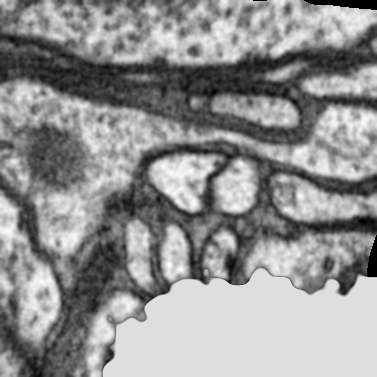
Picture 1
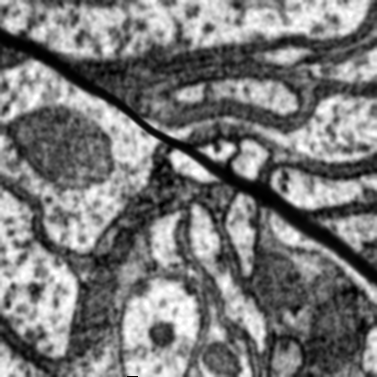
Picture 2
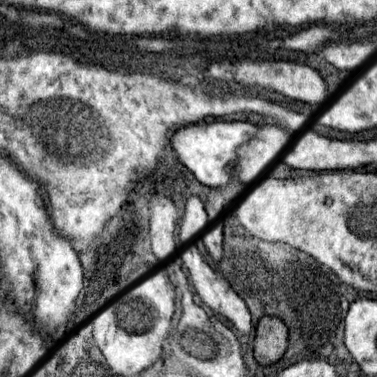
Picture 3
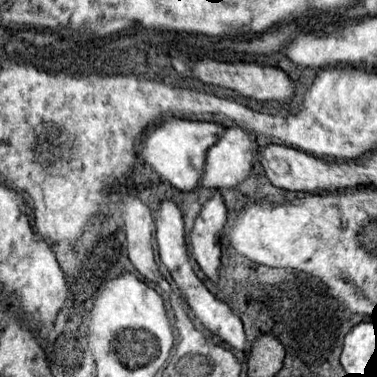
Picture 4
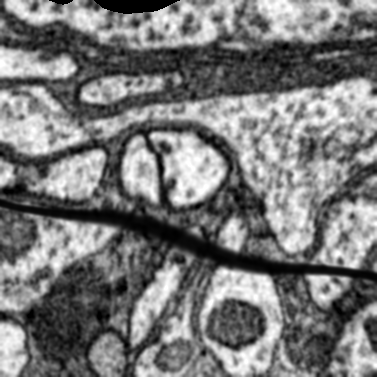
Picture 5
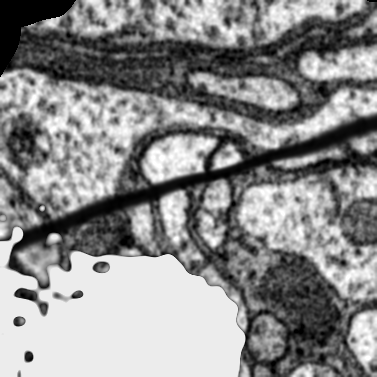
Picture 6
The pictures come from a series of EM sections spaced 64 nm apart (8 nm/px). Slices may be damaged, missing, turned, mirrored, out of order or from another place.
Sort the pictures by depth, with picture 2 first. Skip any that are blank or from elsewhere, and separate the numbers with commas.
2, 3, 1, 4, 5, 6

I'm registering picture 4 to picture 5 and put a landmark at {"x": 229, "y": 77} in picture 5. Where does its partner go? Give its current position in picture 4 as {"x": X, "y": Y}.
{"x": 122, "y": 55}

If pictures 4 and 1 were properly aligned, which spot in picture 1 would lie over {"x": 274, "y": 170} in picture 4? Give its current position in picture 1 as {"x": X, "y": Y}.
{"x": 279, "y": 198}

